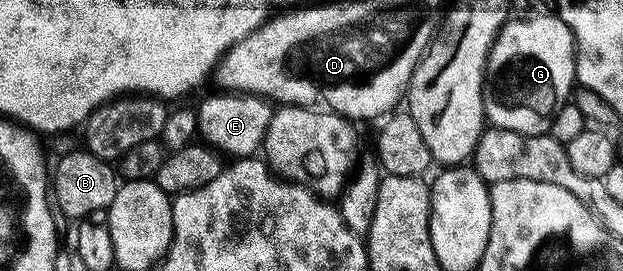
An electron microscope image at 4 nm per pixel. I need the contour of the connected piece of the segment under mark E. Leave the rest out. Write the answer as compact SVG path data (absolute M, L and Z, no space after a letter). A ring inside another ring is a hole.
M218 93L197 106L198 137L220 155L232 154L230 157L235 160L252 157L262 147L263 138L267 135L273 113L272 103L254 94Z

